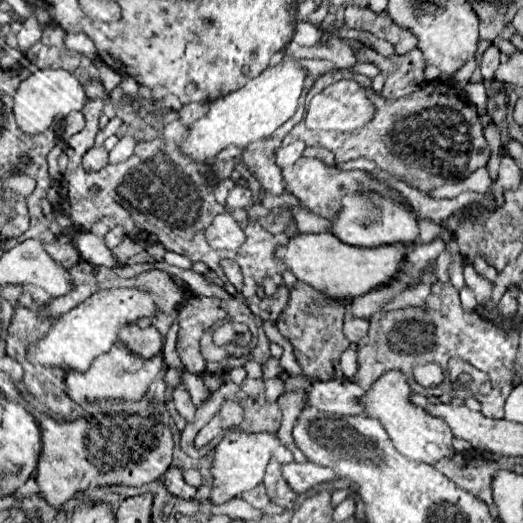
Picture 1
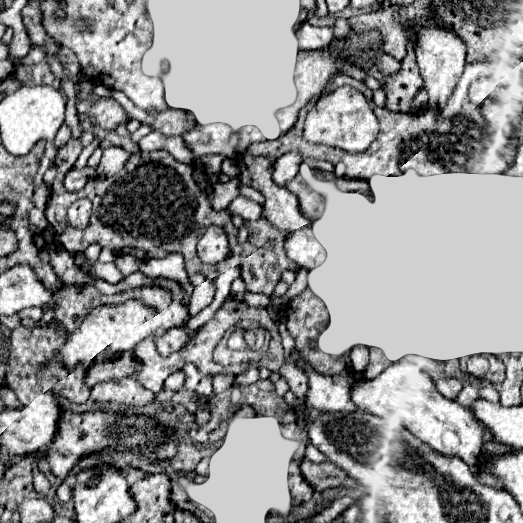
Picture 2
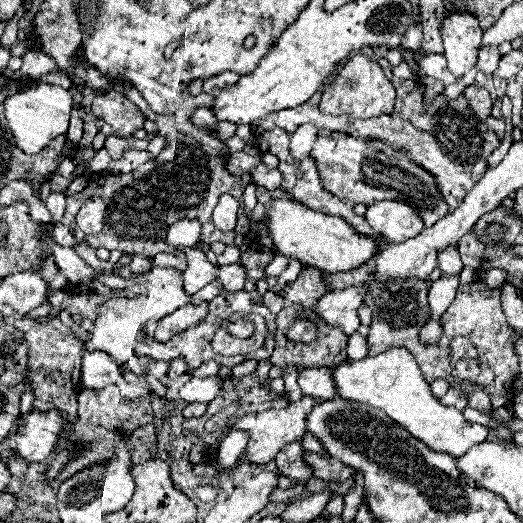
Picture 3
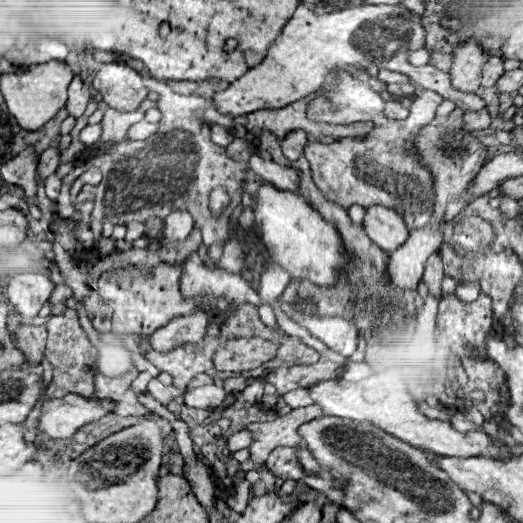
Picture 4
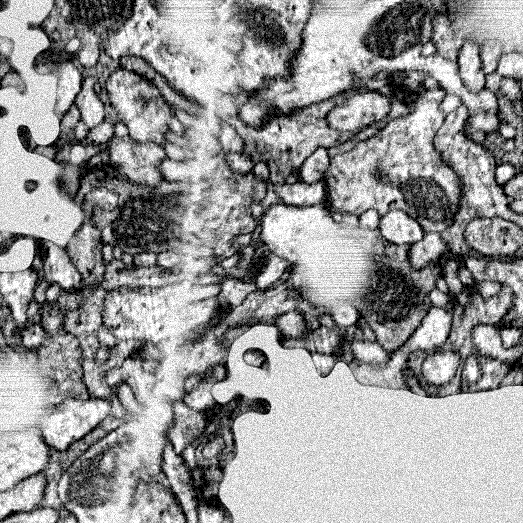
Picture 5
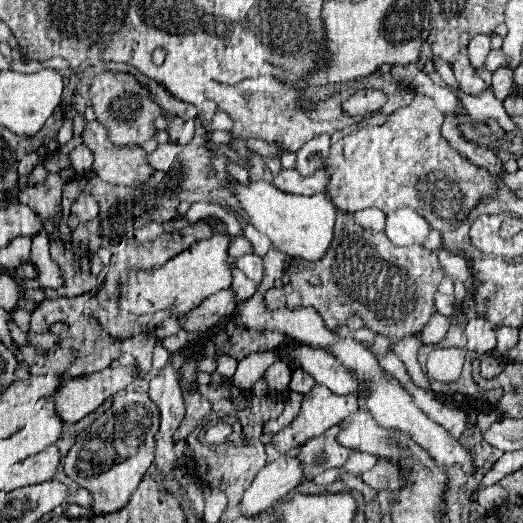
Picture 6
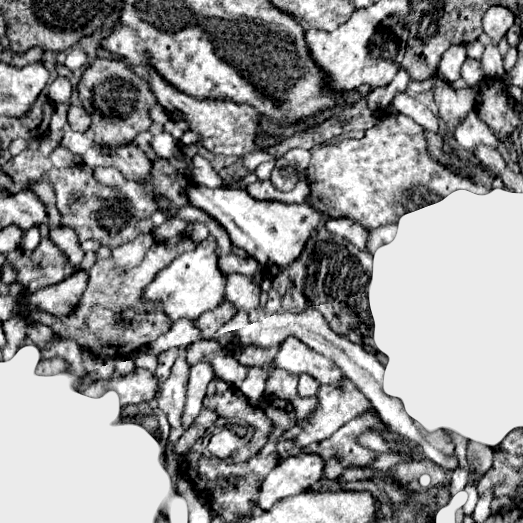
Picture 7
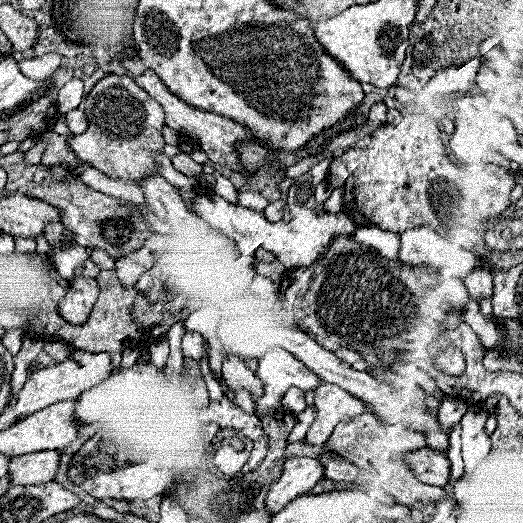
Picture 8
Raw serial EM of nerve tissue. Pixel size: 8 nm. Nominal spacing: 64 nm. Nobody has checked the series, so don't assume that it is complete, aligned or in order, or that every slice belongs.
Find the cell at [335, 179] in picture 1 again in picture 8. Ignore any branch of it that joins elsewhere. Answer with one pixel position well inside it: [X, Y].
[404, 178]

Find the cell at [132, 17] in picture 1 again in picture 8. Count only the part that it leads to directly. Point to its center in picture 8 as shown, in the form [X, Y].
[220, 55]

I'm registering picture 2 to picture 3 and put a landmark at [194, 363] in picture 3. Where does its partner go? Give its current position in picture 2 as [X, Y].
[202, 376]

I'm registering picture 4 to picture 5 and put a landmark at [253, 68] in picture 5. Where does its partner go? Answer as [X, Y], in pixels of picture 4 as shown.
[240, 62]

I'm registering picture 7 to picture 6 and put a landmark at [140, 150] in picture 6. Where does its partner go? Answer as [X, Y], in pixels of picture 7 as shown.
[131, 139]

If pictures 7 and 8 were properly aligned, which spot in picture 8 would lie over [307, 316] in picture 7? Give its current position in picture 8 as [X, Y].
[295, 333]

